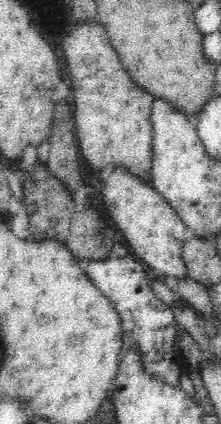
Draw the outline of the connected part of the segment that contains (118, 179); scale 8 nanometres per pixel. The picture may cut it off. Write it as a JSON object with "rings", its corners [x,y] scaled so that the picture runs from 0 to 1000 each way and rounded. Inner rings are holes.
{"rings":[[[525,392],[484,427],[484,439],[462,446],[457,469],[471,498],[516,524],[516,538],[552,547],[597,594],[670,634],[697,632],[742,651],[778,651],[805,663],[851,653],[824,604],[824,583],[842,571],[842,531],[824,526],[769,479],[724,465],[715,450],[561,399],[561,392]]]}

